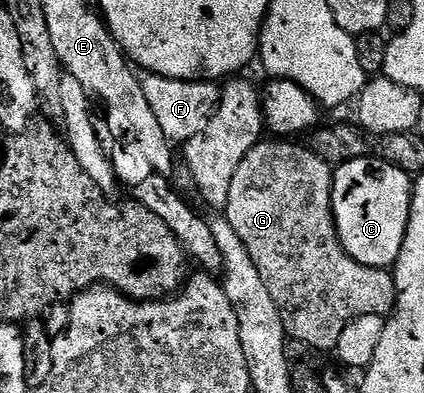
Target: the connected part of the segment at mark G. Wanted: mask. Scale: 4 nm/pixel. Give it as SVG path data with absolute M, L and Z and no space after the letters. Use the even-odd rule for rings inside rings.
M267 138L257 146L253 146L253 150L249 150L249 154L245 154L245 162L241 162L241 166L237 166L237 174L233 174L233 183L229 185L229 198L225 209L225 219L229 222L229 226L233 226L233 230L237 230L237 238L241 238L249 258L253 260L253 266L257 266L257 274L261 274L261 282L265 282L265 290L269 290L269 298L273 298L273 302L277 302L277 306L281 310L281 322L285 326L288 337L292 341L300 340L301 343L308 344L309 347L316 348L319 352L328 353L337 346L337 338L341 338L341 330L345 330L345 326L349 326L349 322L353 322L365 314L377 314L384 318L390 316L395 311L396 293L395 278L388 269L370 268L364 264L358 264L343 248L343 243L339 241L331 205L332 179L332 165L326 164L317 153L311 151L310 147L303 145L302 148L299 142L292 142L287 138Z

